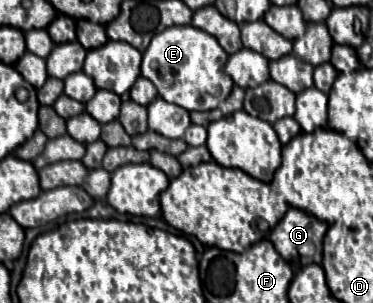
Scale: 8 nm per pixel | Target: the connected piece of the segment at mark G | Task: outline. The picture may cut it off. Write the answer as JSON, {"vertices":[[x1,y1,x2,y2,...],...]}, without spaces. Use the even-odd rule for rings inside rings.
{"vertices":[[290,208,268,238,290,268,298,272,308,264,322,262,322,238,326,230,326,222,318,222,318,218]]}

